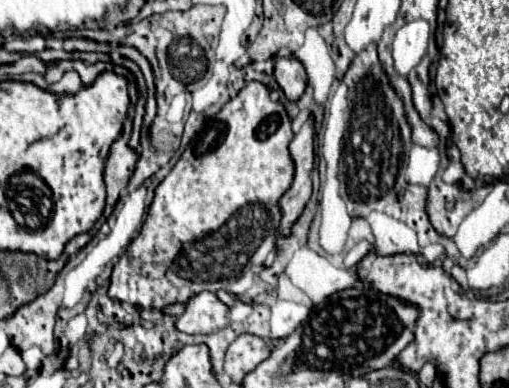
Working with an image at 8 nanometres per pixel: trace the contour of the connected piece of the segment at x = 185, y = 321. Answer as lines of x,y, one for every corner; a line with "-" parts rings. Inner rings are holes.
203,291
187,301
185,313
177,321
177,329
185,333
213,333
229,325
229,307
215,293

